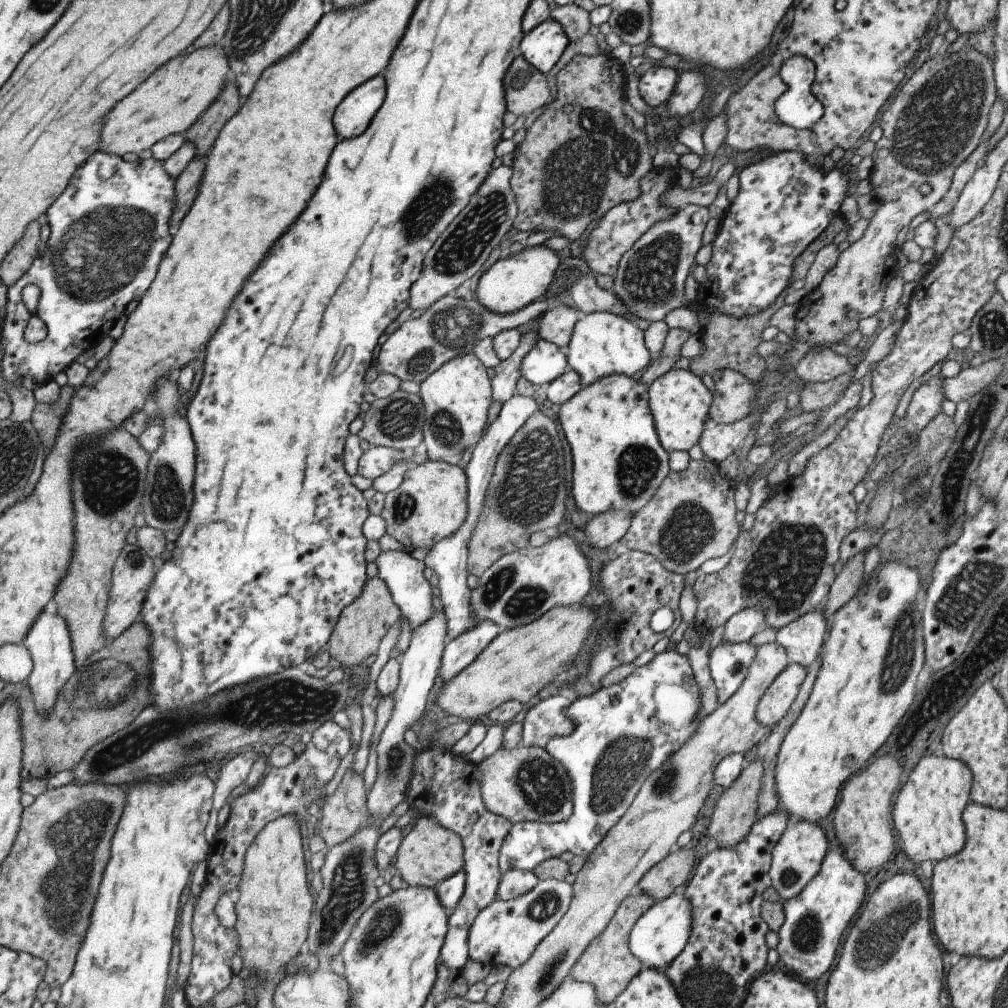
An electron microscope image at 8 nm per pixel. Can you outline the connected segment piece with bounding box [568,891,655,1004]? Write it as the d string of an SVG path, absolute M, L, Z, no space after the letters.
M635 891L627 895L613 913L609 924L584 948L568 972L576 981L588 982L594 986L597 998L602 1003L612 1003L616 996L641 970L641 961L636 959L628 947L628 936L635 921L655 902L651 895Z

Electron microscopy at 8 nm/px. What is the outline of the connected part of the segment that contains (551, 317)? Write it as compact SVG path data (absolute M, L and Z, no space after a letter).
M555 303L541 316L538 335L544 341L564 349L570 339L572 326L579 316L579 312L573 305Z

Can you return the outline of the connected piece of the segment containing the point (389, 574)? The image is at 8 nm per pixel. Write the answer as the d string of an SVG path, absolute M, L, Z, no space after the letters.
M381 551L374 560L377 568L376 576L387 585L393 604L397 606L401 616L408 622L409 630L416 629L419 625L429 620L434 612L433 598L434 588L432 582L423 577L425 566L423 561L411 557L409 551Z

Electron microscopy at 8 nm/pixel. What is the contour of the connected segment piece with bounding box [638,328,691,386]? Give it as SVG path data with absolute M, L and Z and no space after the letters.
M670 328L667 331L663 346L651 359L648 368L641 372L639 381L649 386L658 376L665 374L679 360L681 345L689 338L690 332L682 328Z

